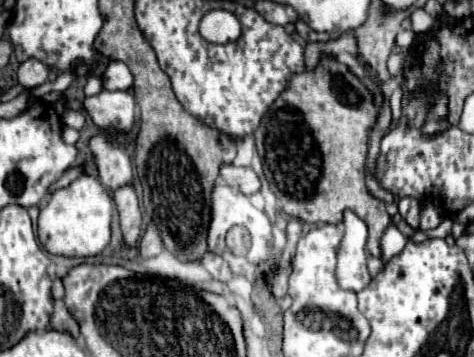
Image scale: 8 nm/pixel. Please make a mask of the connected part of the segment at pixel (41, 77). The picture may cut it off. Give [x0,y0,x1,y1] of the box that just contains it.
[18,59,48,89]

